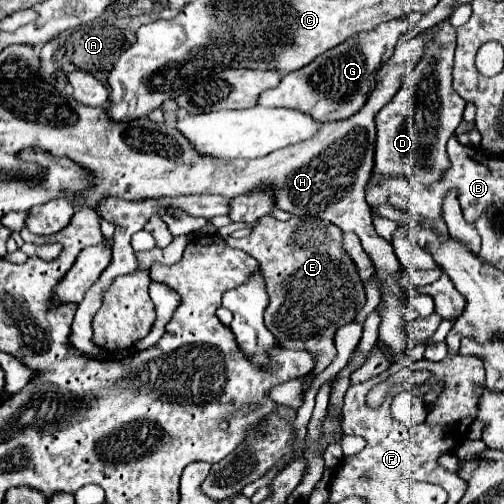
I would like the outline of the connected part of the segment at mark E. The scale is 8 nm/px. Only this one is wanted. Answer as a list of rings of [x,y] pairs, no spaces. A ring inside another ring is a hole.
[[[266,215],[256,221],[248,237],[228,237],[228,243],[232,247],[242,247],[262,265],[270,297],[264,311],[264,325],[276,337],[278,345],[292,351],[304,349],[312,353],[316,361],[312,373],[322,373],[336,359],[336,329],[354,321],[366,305],[364,283],[356,263],[348,257],[342,245],[342,231],[318,217],[292,215],[282,223]]]

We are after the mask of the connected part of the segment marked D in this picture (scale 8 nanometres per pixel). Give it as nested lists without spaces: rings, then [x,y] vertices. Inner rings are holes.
[[[450,19],[424,31],[428,37],[422,59],[416,67],[402,77],[398,93],[376,115],[376,155],[374,173],[378,179],[384,175],[406,175],[428,185],[442,177],[448,169],[446,141],[454,137],[462,121],[466,101],[452,87],[452,59],[454,59],[454,27]]]

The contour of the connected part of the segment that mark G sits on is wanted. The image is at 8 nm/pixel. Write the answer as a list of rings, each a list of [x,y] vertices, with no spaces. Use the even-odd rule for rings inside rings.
[[[402,17],[396,21],[388,21],[384,25],[378,25],[368,33],[358,33],[356,37],[350,37],[348,41],[328,49],[328,53],[322,53],[320,57],[316,57],[304,69],[296,69],[296,73],[284,75],[278,87],[268,89],[258,97],[258,105],[300,109],[312,115],[320,123],[346,119],[364,105],[364,101],[368,99],[370,91],[376,85],[374,81],[376,71],[382,67],[386,59],[392,57],[398,39],[406,31],[408,31],[408,21]]]

